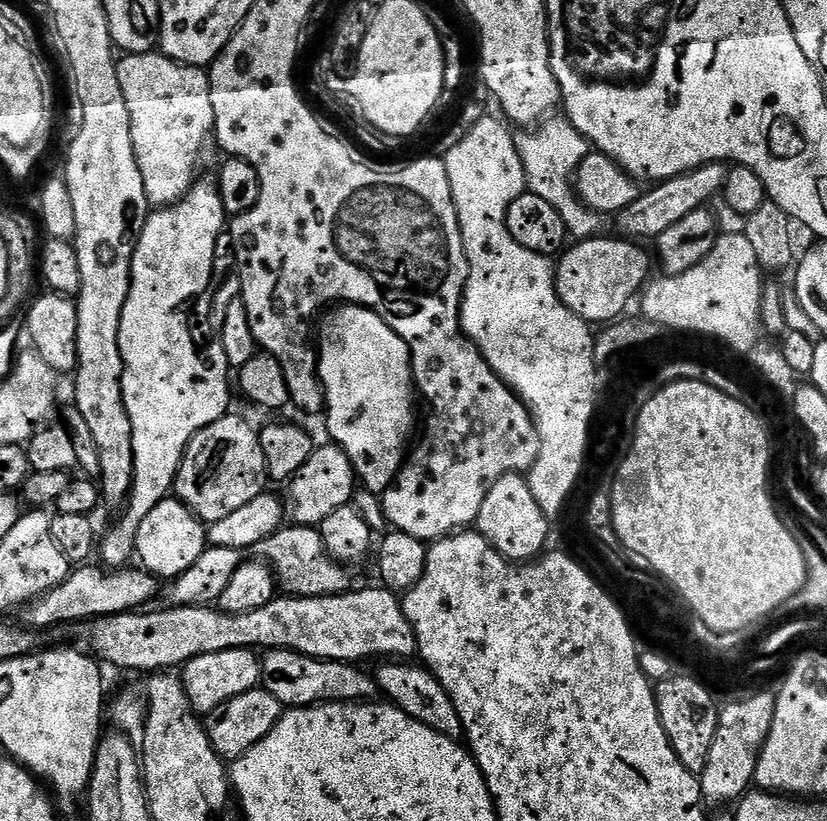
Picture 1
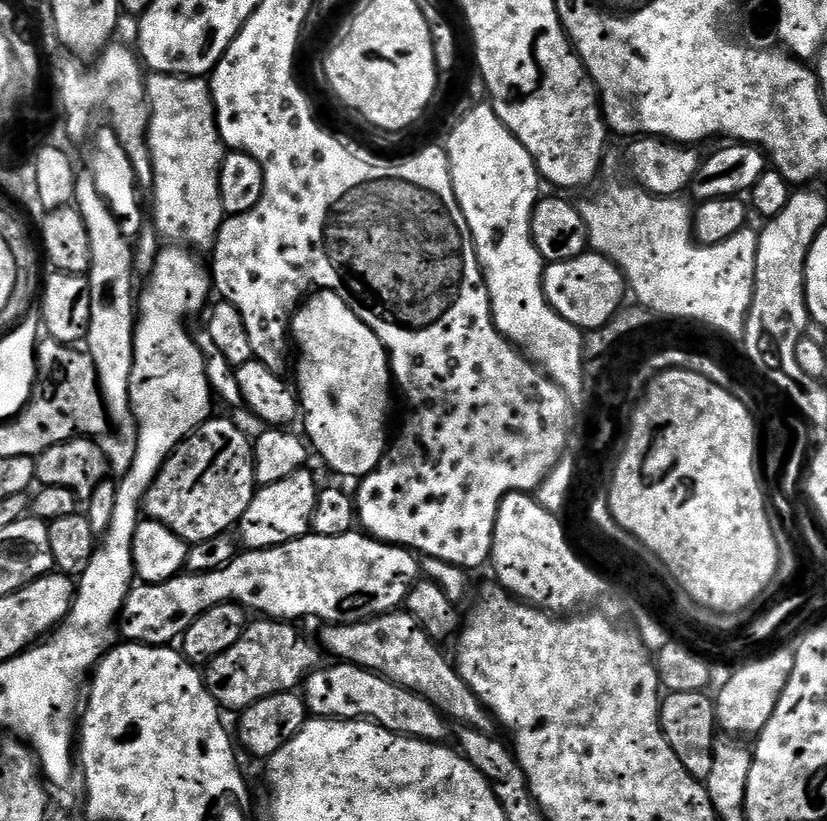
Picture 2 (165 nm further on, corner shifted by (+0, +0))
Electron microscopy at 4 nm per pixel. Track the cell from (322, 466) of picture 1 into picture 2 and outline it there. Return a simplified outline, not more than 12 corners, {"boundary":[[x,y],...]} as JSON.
{"boundary":[[308,470],[257,487],[238,525],[248,550],[309,535]]}

